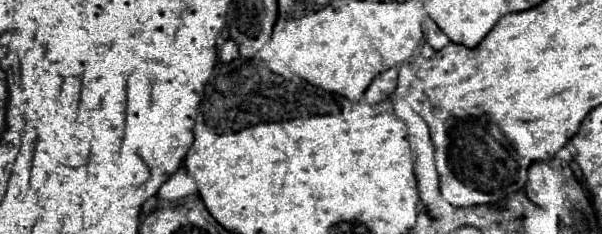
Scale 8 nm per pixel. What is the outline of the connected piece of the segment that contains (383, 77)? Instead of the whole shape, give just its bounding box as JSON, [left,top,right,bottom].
[363,68,397,104]

